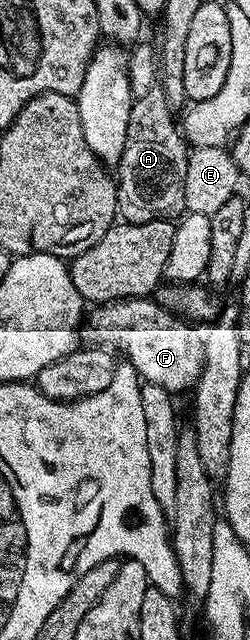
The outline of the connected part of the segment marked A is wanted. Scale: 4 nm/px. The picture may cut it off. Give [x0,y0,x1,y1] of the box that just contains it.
[116,86,188,224]

